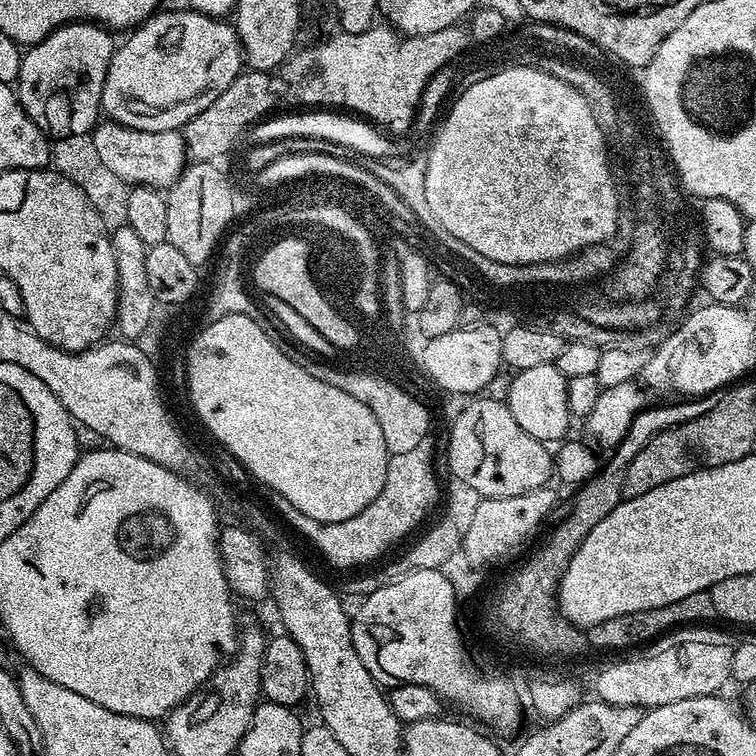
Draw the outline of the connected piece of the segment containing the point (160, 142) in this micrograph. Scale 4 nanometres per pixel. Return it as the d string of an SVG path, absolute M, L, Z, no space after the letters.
M105 119L92 129L94 150L98 150L102 162L122 182L129 186L144 185L157 190L167 190L175 184L189 163L188 147L184 145L184 133L180 130L134 130Z

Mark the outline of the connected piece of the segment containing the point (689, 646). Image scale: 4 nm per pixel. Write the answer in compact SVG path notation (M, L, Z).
M685 626L669 631L647 646L637 647L627 654L620 654L596 676L595 699L614 706L634 706L641 710L666 706L670 702L682 702L686 698L714 696L720 687L730 680L730 658L734 658L736 644L716 626Z

